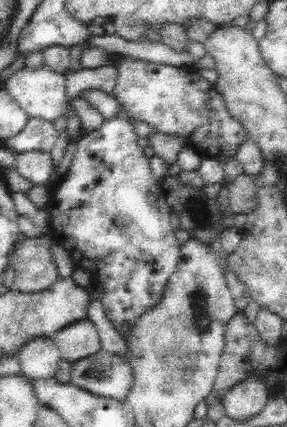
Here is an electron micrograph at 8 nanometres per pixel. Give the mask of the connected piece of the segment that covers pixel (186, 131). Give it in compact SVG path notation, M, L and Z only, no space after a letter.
M121 56L115 68L117 68L117 81L113 86L113 96L129 113L129 117L148 123L157 132L180 137L184 146L194 149L203 158L225 161L227 157L235 157L239 145L248 141L249 132L239 120L229 114L218 87L201 77L193 65L173 67L173 65L149 63L130 56Z

